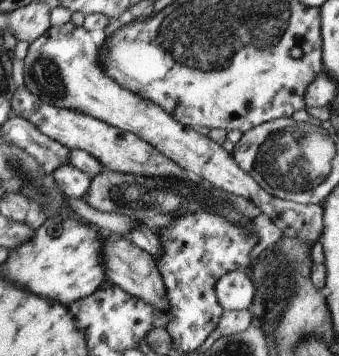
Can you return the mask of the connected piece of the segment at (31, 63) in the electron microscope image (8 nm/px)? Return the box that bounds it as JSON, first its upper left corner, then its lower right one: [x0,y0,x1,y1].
[23,21,322,245]

